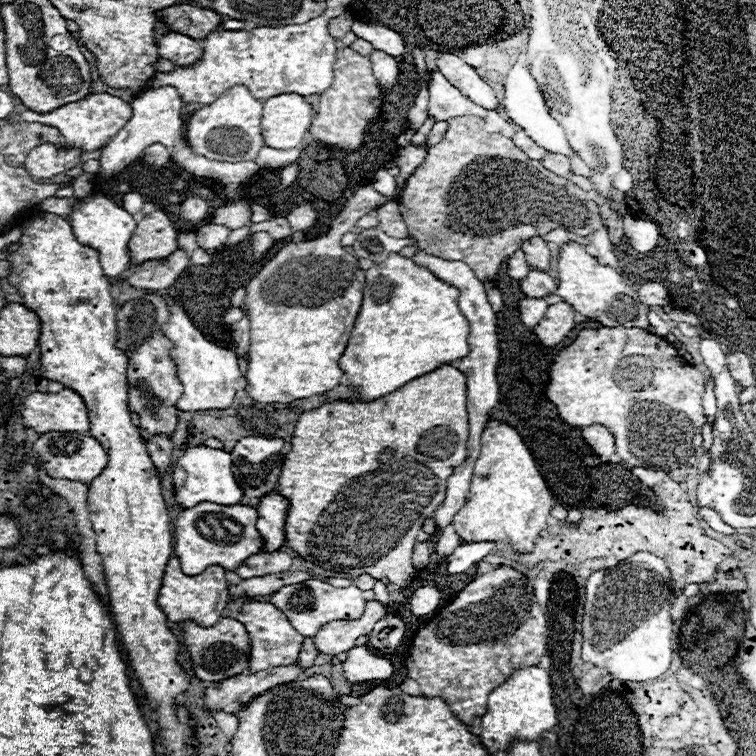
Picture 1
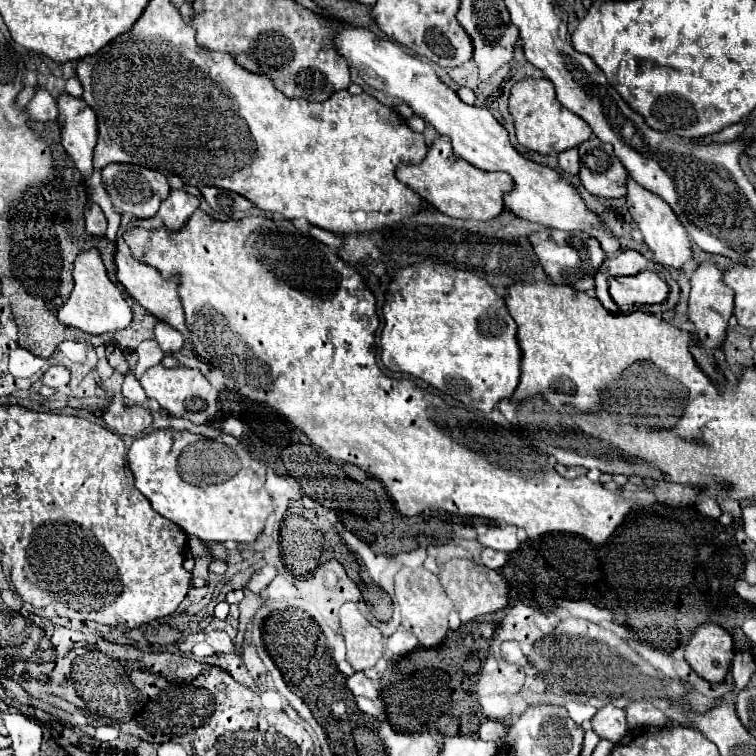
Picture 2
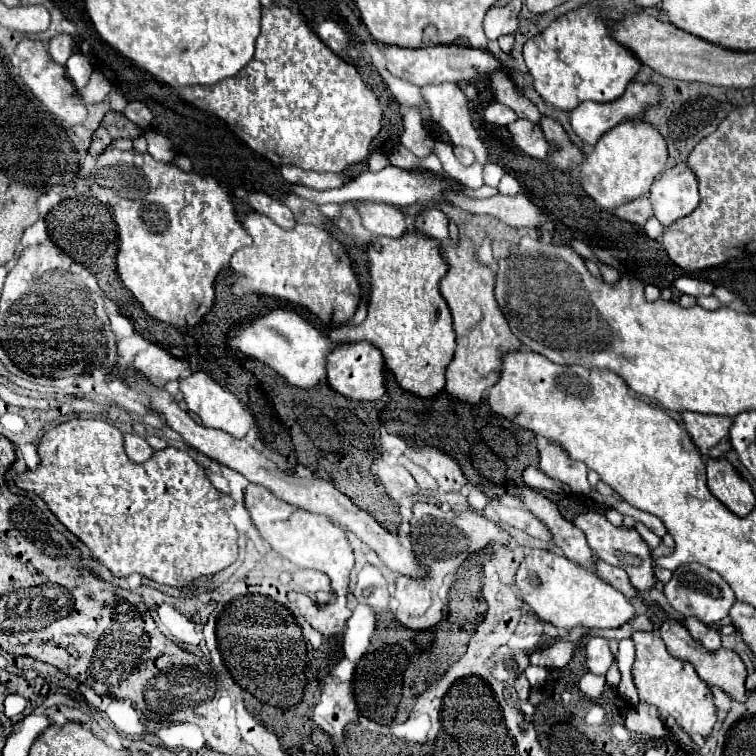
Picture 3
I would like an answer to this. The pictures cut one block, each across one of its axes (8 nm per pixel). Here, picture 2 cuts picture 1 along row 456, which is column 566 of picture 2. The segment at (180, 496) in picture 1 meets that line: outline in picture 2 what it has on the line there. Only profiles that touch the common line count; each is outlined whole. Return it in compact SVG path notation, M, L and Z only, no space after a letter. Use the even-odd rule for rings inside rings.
M350 24L344 26L342 32L336 34L334 46L340 56L348 58L352 66L360 72L360 76L372 88L380 92L388 92L404 100L416 116L428 120L438 134L446 134L452 138L454 152L464 156L472 166L488 172L508 172L512 176L514 188L504 196L504 208L514 212L514 216L522 220L530 220L548 228L566 230L566 232L584 232L596 238L606 256L620 250L618 238L602 224L602 220L584 204L578 190L568 184L556 170L526 160L508 140L506 128L486 110L478 106L464 104L454 90L450 90L432 70L432 66L424 60L418 60L404 50L400 50L394 42L378 42L378 36L372 32L364 32L362 28L354 28Z

